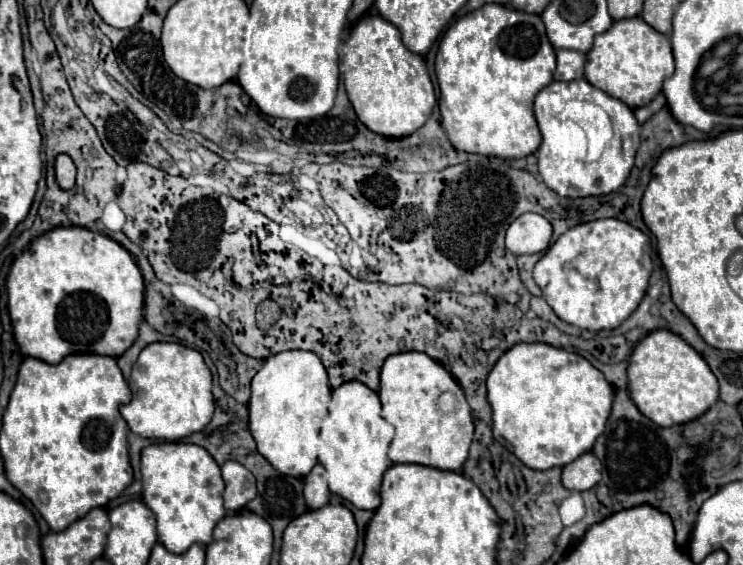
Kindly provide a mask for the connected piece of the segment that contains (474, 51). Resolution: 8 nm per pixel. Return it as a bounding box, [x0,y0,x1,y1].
[435,3,556,159]

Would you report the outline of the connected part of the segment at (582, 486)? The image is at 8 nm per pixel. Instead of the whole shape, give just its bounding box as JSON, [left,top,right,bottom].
[562,451,602,491]

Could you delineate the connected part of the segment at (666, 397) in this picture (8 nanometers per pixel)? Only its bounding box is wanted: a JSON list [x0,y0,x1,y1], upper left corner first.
[628,329,718,427]

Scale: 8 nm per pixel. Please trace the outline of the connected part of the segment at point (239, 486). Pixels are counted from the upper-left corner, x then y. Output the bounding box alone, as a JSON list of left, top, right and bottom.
[222,459,256,511]

